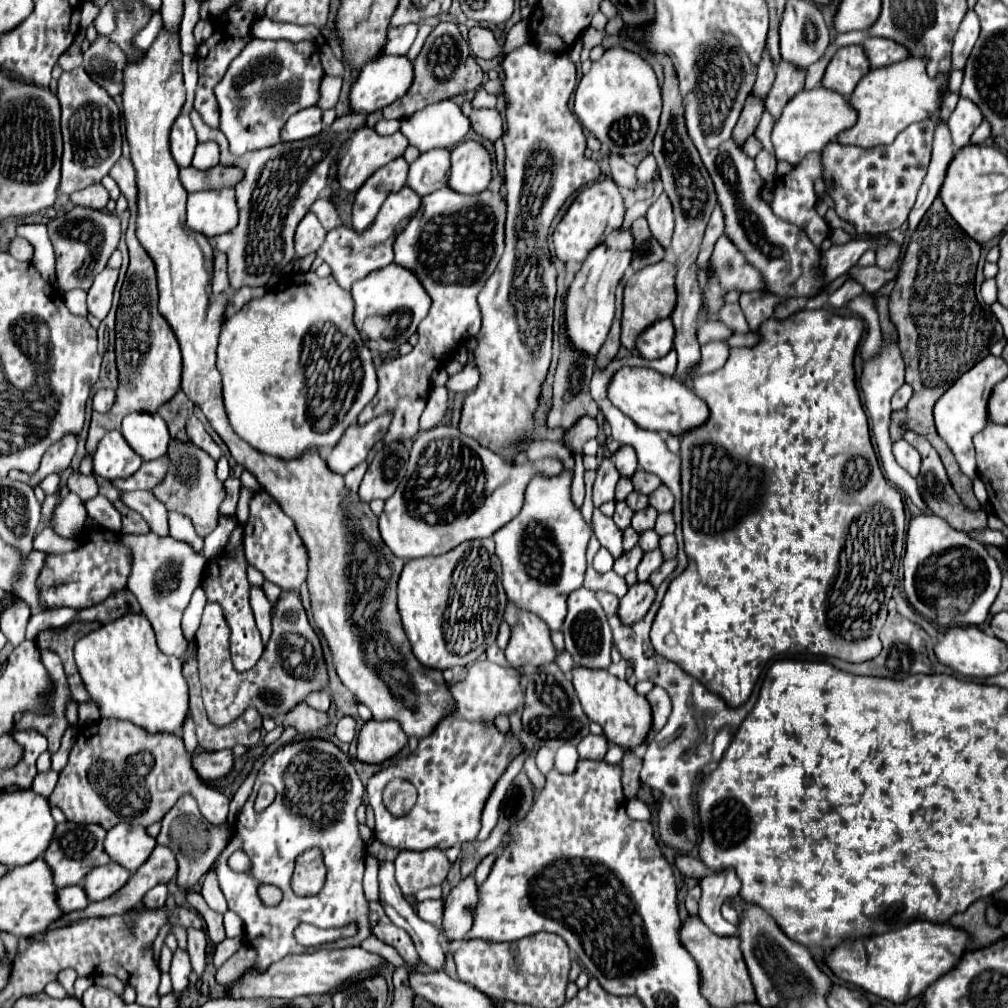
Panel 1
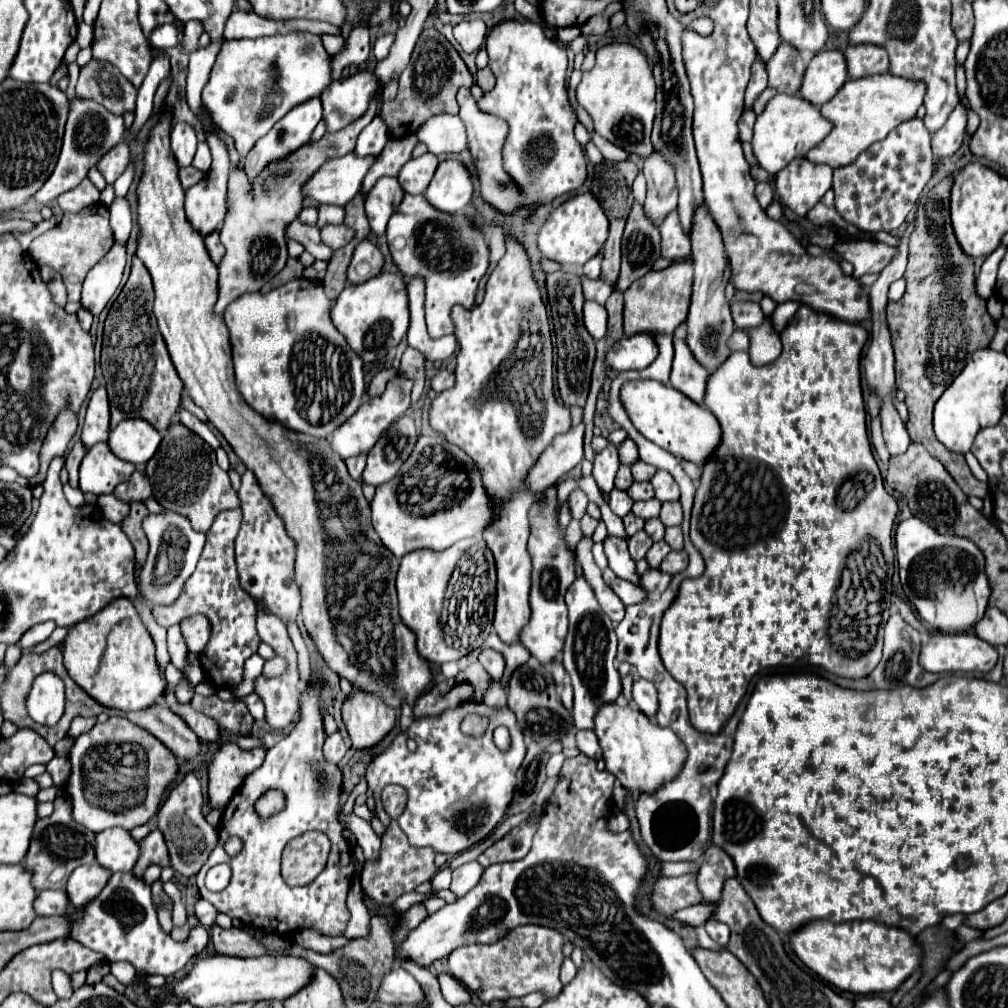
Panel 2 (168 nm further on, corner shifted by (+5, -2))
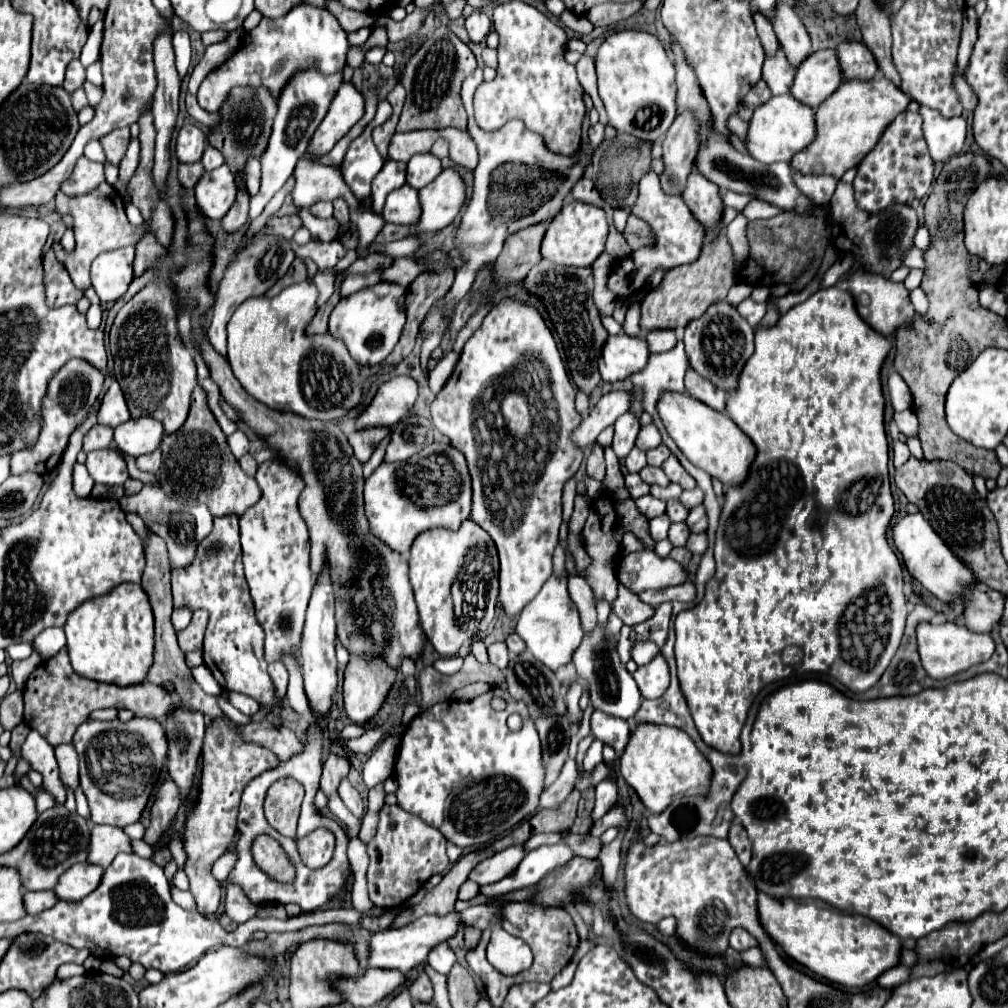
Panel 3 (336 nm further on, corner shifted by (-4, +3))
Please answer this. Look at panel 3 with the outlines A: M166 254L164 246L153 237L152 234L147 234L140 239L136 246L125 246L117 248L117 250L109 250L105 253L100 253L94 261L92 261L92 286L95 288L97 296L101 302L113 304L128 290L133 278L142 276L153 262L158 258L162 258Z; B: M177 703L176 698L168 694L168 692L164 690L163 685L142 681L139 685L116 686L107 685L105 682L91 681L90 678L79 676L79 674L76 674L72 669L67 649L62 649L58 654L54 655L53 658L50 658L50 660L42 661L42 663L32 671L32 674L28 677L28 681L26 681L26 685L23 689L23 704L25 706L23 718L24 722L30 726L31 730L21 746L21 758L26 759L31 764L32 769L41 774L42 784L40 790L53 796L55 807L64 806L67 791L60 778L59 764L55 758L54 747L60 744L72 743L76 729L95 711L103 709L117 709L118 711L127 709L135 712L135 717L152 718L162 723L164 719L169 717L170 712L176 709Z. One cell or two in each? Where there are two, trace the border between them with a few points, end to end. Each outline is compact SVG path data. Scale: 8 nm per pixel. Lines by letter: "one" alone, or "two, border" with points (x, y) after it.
A: two, border (135, 246), (132, 263), (132, 274), (134, 276)
B: two, border (31, 729), (35, 729), (53, 747)

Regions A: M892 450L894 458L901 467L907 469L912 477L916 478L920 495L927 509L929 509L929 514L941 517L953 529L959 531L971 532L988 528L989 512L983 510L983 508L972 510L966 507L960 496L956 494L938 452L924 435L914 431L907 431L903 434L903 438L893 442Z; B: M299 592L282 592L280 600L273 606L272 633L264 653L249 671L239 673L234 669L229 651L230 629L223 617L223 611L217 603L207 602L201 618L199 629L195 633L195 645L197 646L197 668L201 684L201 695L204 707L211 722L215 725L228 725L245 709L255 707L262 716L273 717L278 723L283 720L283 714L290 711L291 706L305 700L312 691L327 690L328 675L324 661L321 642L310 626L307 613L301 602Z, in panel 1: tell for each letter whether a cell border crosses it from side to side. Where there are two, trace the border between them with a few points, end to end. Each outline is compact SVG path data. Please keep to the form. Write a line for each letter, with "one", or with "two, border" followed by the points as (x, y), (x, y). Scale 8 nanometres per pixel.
A: two, border (902, 438), (920, 457), (917, 477)
B: one

